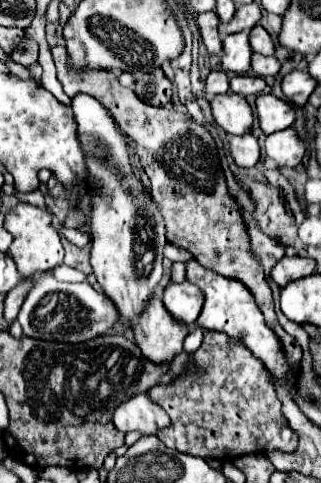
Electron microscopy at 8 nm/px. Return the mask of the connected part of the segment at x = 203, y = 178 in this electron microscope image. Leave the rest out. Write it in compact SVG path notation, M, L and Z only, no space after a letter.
M63 46L53 48L53 60L57 66L57 80L63 84L65 94L73 98L83 92L97 98L111 112L121 132L135 142L135 154L151 180L151 194L161 206L161 214L167 224L167 240L189 250L201 266L227 278L241 280L255 294L255 300L265 314L267 326L281 338L289 362L297 368L301 360L301 346L277 322L271 288L265 280L261 262L249 248L251 240L241 218L241 206L229 194L225 174L221 172L219 152L209 130L195 122L189 114L145 104L131 88L123 88L112 71L69 70L67 52Z

